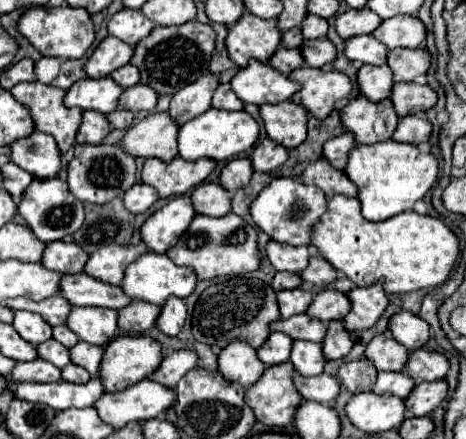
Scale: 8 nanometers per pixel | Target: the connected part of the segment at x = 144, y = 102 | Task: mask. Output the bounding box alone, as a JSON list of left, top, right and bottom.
[120,84,158,112]

